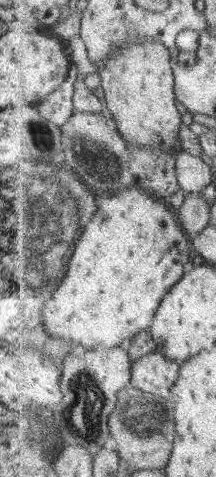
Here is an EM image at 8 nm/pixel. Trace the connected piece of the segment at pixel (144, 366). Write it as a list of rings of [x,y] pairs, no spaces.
[[[156,350],[132,364],[131,385],[140,391],[171,399],[172,387],[179,381],[182,363]]]

